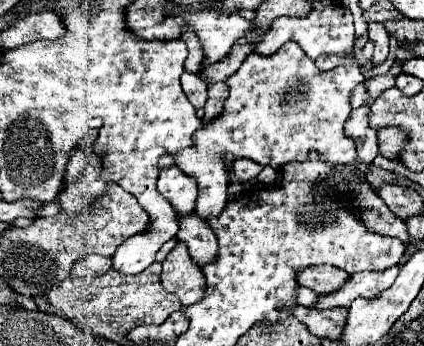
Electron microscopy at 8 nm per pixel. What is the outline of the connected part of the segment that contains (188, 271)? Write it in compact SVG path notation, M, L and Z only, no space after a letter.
M176 242L162 262L162 286L176 294L182 306L190 306L204 298L204 274L192 262L184 242Z

